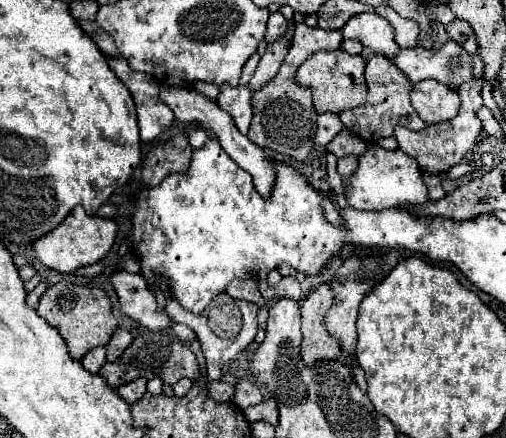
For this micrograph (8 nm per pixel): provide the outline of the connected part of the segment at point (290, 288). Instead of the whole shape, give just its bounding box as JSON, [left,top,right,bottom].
[258,276,302,301]

